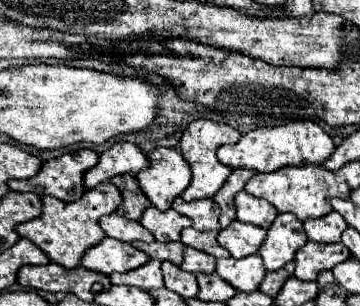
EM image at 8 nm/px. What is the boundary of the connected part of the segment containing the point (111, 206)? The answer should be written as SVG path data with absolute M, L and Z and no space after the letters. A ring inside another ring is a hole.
M104 182L96 188L86 190L82 198L74 202L60 202L58 198L42 196L42 214L36 220L18 224L16 232L22 238L32 240L54 264L60 264L70 270L80 264L80 258L88 248L92 248L104 238L104 232L98 226L98 218L102 214L112 214L118 208L118 204L122 204L122 196L112 182Z

